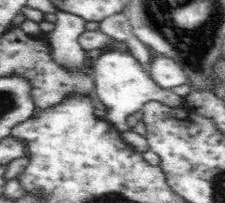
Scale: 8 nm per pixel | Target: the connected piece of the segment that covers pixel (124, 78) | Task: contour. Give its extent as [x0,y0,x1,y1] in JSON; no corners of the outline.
[90,48,185,131]

